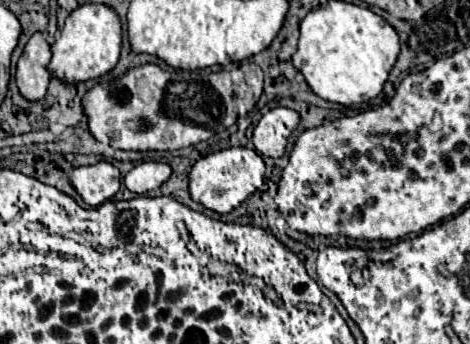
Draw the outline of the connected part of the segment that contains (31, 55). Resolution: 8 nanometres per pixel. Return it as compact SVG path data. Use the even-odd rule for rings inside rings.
M36 32L28 40L28 44L18 60L18 70L16 70L16 84L18 84L20 94L26 100L34 102L34 100L44 98L48 82L52 78L52 74L48 70L50 58L52 58L50 44L42 36L42 32Z

